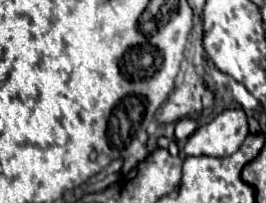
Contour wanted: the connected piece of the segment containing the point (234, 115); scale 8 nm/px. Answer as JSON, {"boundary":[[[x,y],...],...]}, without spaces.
{"boundary":[[[225,110],[209,124],[199,126],[183,148],[185,156],[231,156],[239,150],[241,142],[249,134],[247,116],[243,110]]]}

